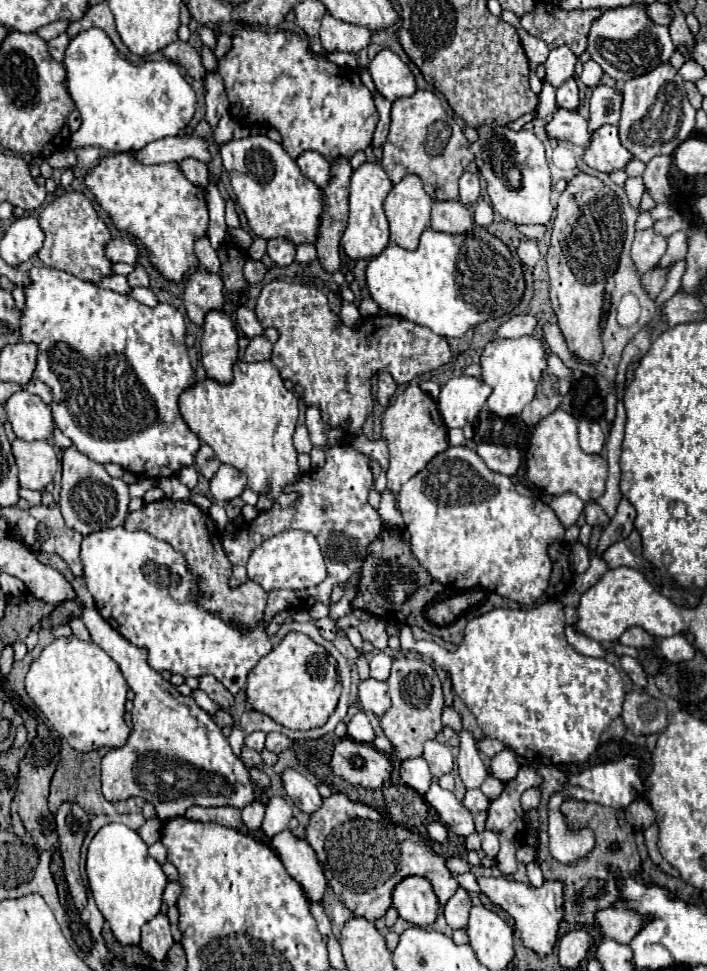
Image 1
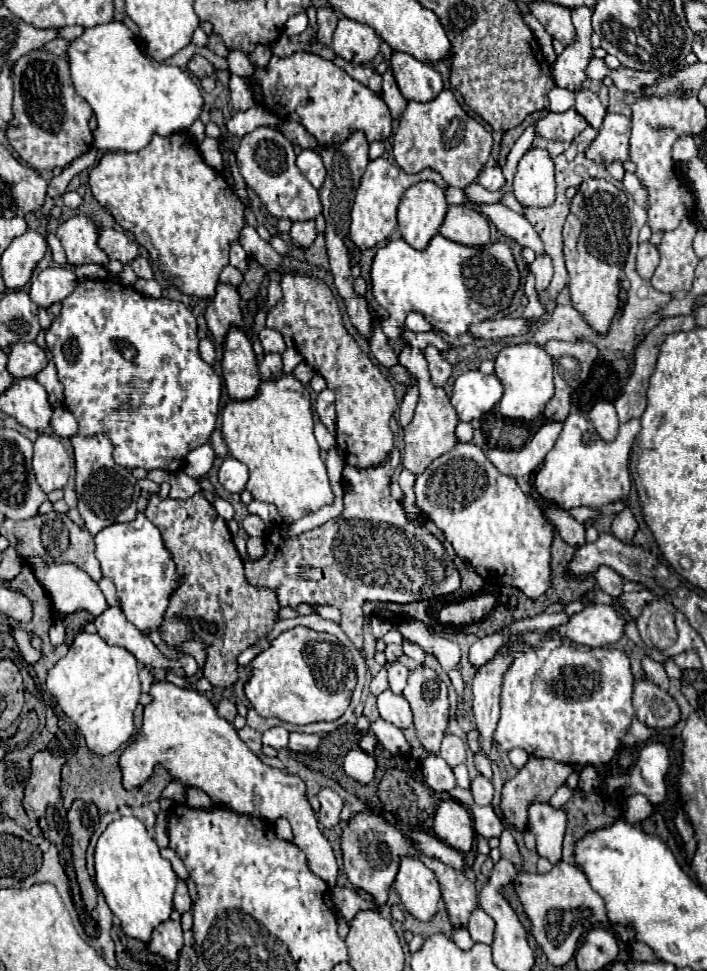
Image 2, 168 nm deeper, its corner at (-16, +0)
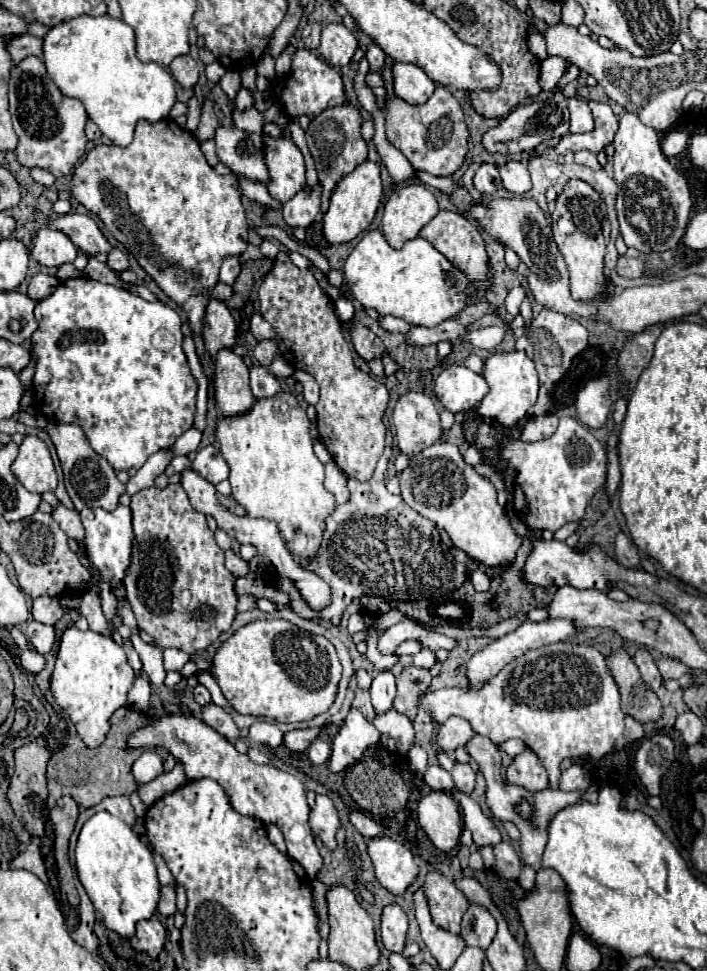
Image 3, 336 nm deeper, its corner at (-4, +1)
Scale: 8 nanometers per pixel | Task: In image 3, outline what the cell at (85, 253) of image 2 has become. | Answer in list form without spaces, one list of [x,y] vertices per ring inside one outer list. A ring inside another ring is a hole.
[[[54,227],[40,229],[32,243],[32,257],[44,267],[60,267],[78,257],[76,245],[68,239],[68,235]]]

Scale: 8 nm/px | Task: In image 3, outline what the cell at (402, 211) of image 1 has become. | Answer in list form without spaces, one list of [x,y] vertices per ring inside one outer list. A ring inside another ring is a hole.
[[[406,183],[396,187],[388,197],[382,215],[382,231],[386,241],[400,249],[406,241],[414,239],[420,229],[438,213],[436,197],[420,183]]]

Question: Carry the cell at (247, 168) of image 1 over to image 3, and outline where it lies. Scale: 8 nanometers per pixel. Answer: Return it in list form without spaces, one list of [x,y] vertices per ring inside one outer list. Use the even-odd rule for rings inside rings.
[[[236,127],[216,129],[216,155],[236,177],[246,177],[268,185],[268,165],[264,163],[264,133],[246,133]]]

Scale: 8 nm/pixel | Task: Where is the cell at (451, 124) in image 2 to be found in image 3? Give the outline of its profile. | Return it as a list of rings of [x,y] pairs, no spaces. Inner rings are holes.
[[[438,85],[432,97],[422,105],[408,105],[398,97],[390,99],[386,103],[386,137],[406,155],[416,171],[448,177],[458,171],[466,159],[470,129],[464,121],[464,113],[458,101],[446,87]]]

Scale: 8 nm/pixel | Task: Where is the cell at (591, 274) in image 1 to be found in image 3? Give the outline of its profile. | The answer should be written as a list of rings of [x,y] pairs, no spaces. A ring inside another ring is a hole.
[[[570,179],[564,185],[564,191],[558,195],[556,209],[552,213],[552,235],[568,265],[572,297],[584,303],[596,301],[606,285],[602,267],[606,245],[610,241],[610,221],[606,217],[606,203],[592,185],[580,179]]]

